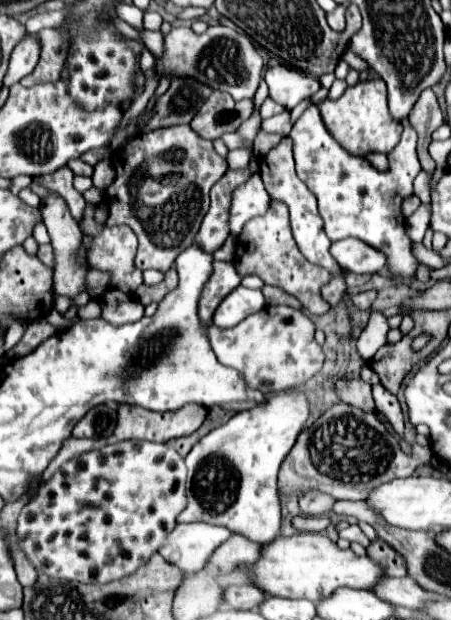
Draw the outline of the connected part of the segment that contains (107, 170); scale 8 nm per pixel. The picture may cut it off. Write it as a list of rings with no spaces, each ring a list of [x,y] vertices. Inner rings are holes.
[[[99,161],[99,163],[95,165],[95,173],[91,175],[91,179],[93,179],[93,187],[105,191],[105,189],[113,183],[113,177],[115,177],[115,169],[113,169],[113,165],[107,163],[107,161]]]

